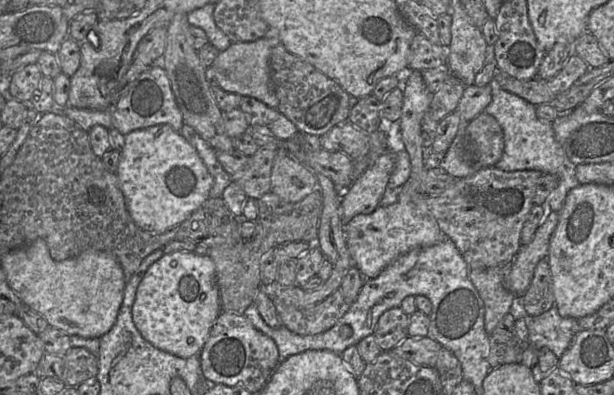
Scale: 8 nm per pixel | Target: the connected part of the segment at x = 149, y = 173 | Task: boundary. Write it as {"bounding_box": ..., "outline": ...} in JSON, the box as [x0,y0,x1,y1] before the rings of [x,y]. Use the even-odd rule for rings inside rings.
{"bounding_box":[116,124,213,234],"outline":[[[168,124],[125,135],[116,177],[134,223],[151,234],[163,234],[185,221],[208,198],[213,178],[189,142]]]}

